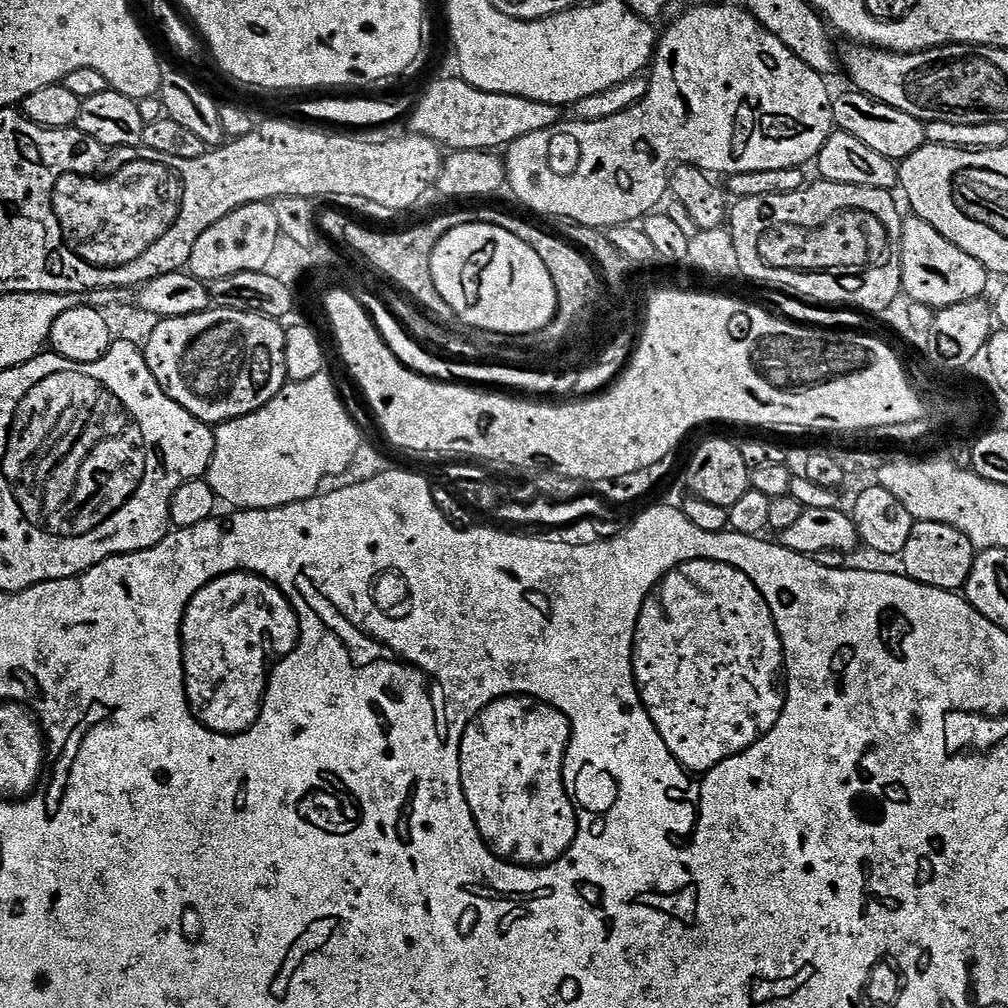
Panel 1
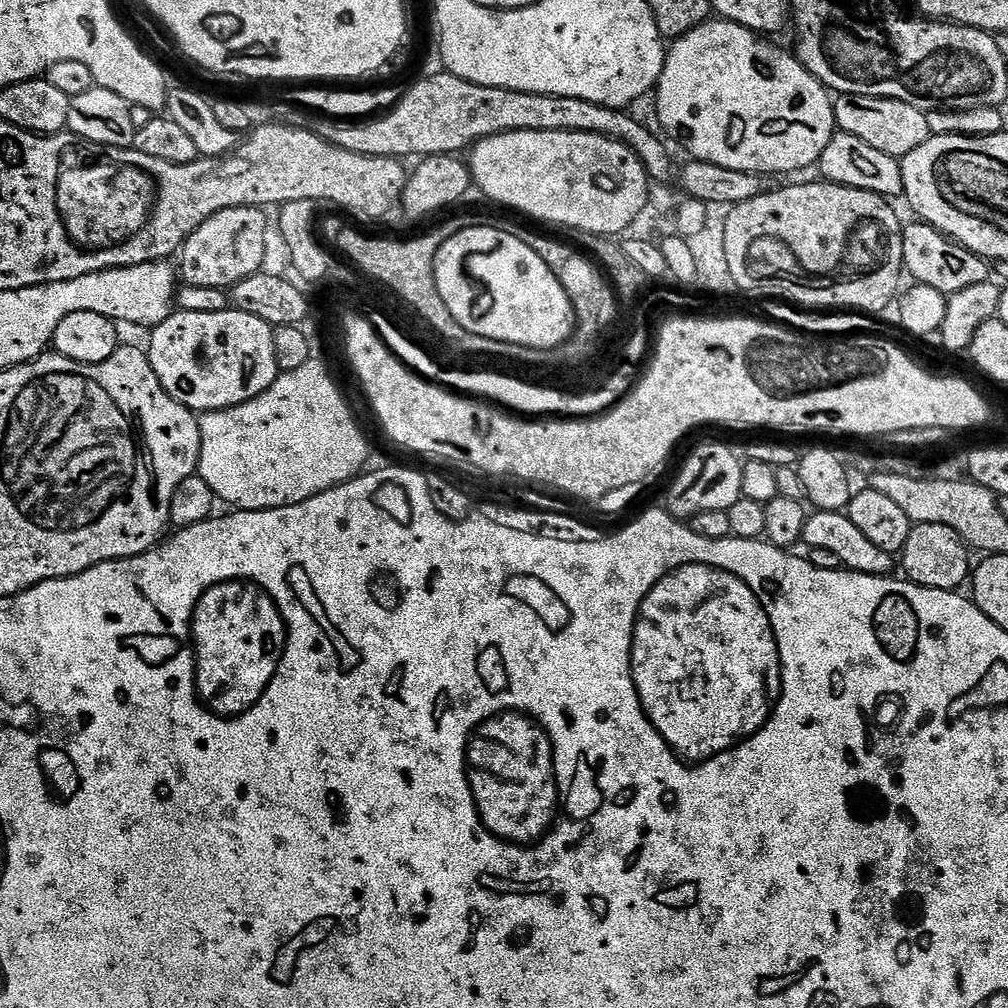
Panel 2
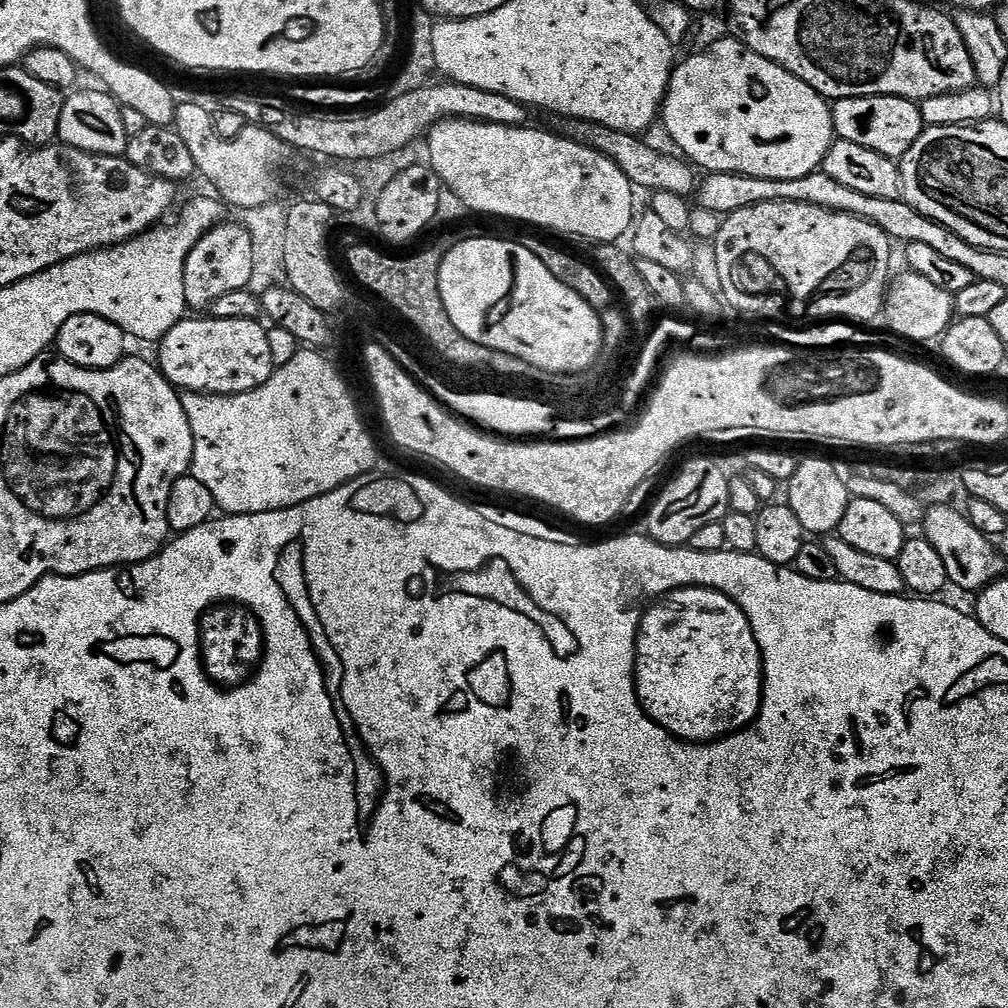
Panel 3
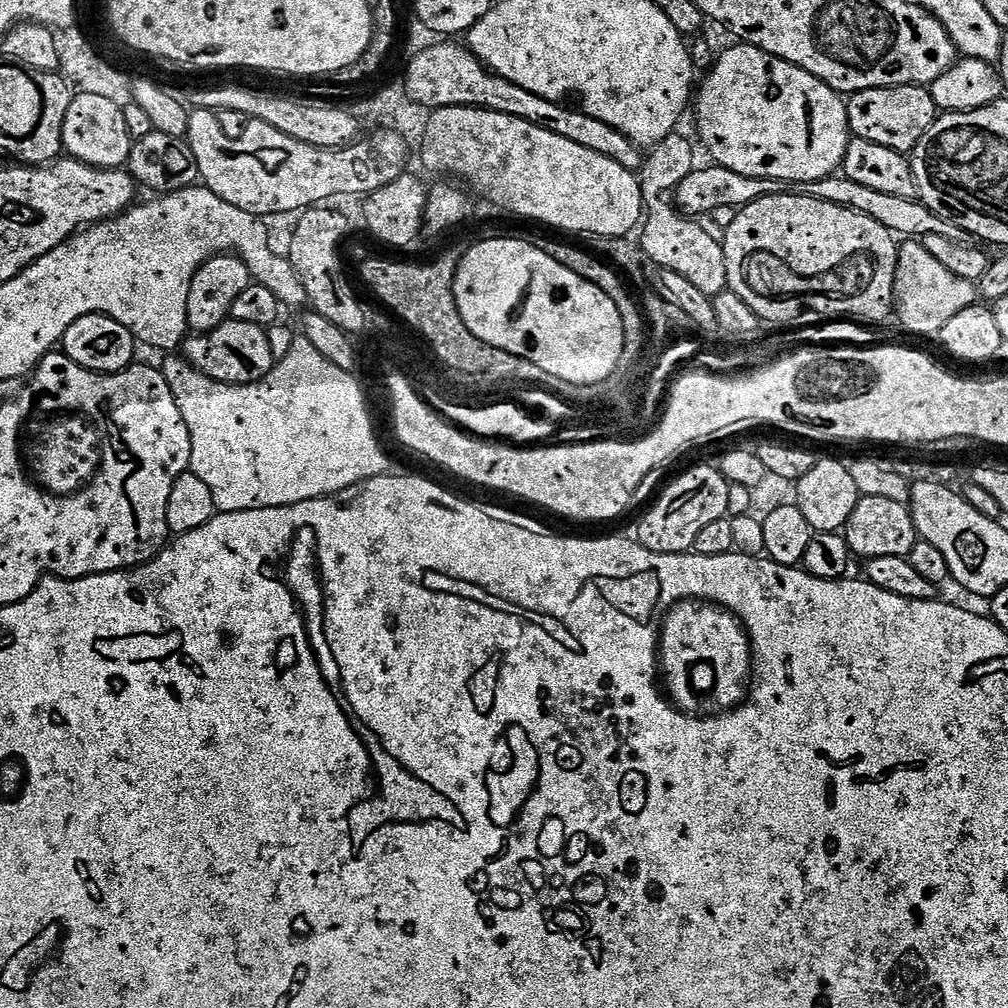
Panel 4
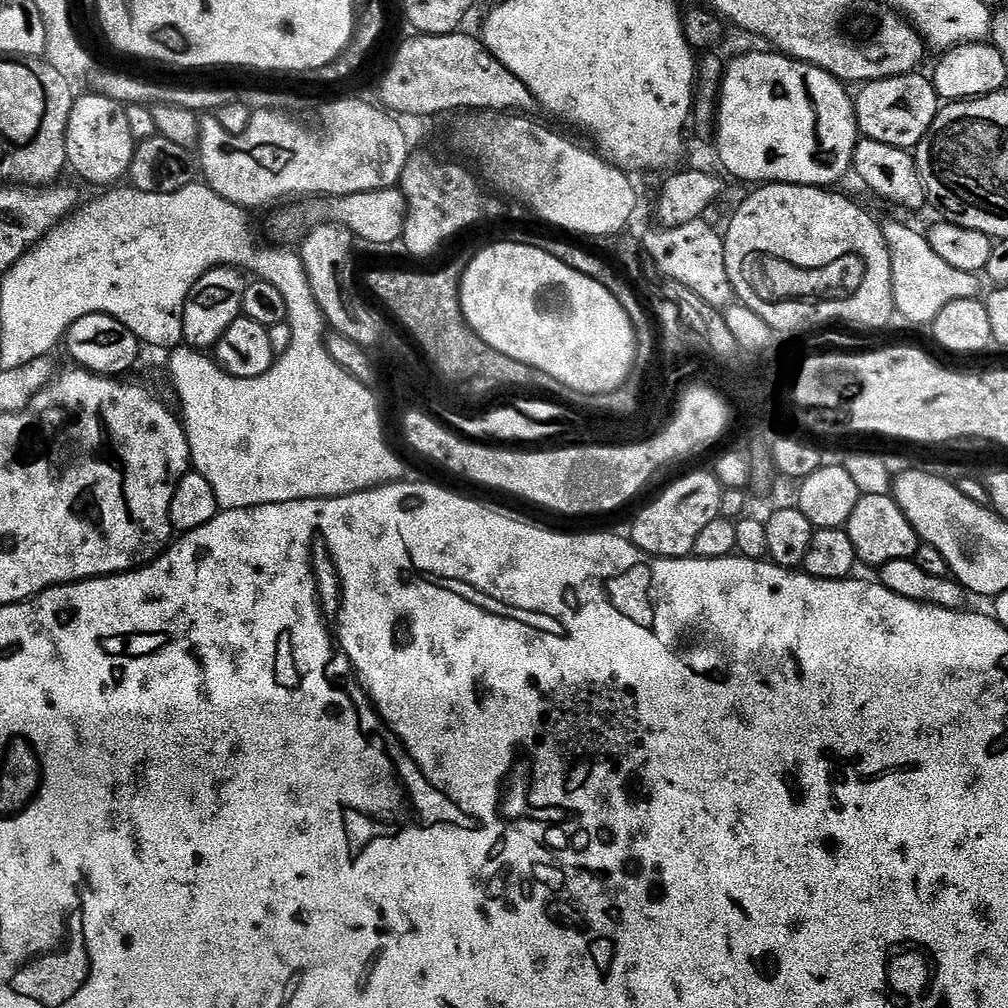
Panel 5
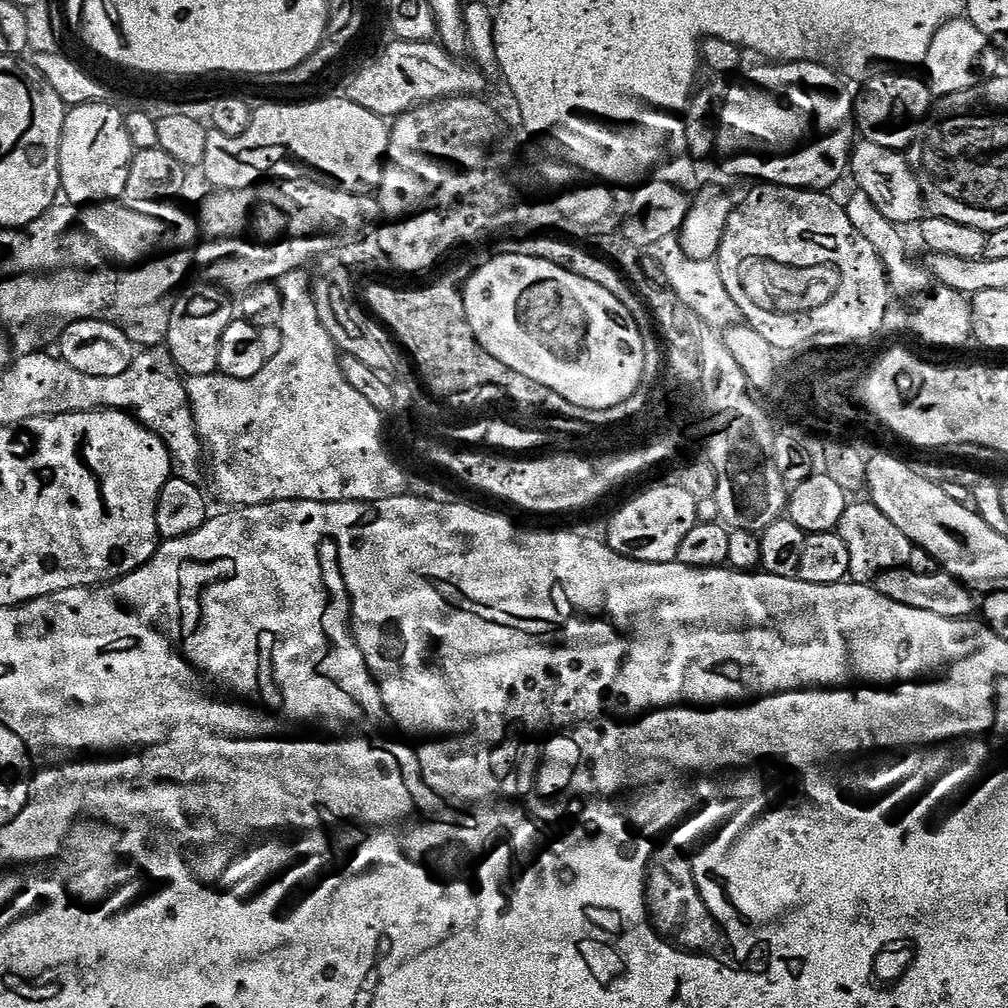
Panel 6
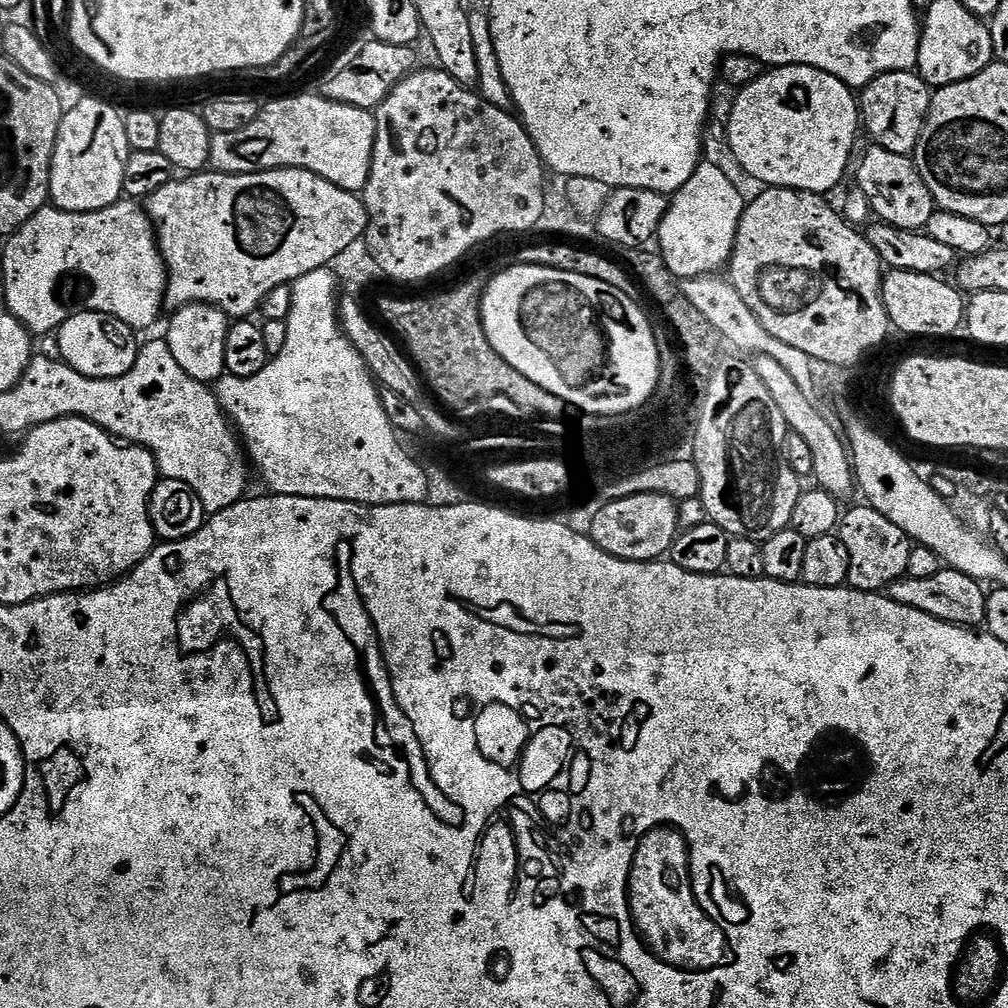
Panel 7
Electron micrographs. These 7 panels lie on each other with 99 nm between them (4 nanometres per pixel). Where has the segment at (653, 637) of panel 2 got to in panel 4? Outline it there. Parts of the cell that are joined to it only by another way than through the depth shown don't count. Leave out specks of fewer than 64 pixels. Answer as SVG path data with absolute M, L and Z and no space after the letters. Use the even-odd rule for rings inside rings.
M680 600L668 609L662 620L658 668L667 695L681 709L695 709L692 708L696 704L696 696L692 693L692 668L699 664L712 667L712 700L717 709L731 710L744 703L750 692L748 675L751 677L754 672L752 642L744 625L719 604L706 600Z

